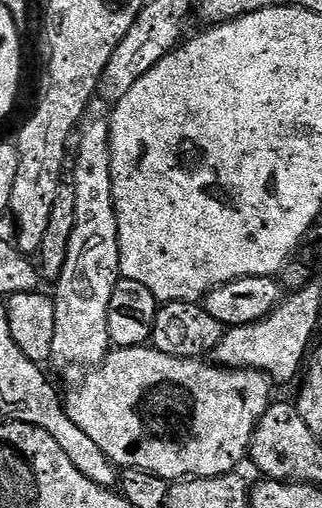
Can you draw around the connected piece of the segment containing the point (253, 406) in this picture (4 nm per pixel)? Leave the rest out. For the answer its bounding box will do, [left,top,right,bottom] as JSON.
[65,345,273,481]

